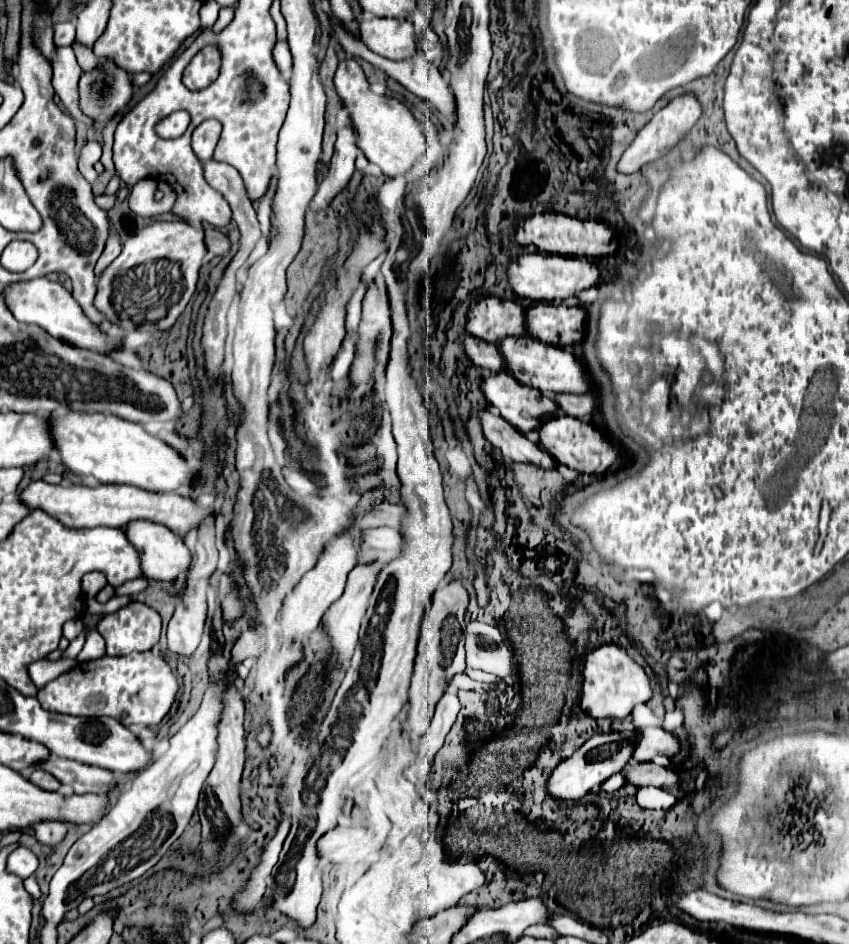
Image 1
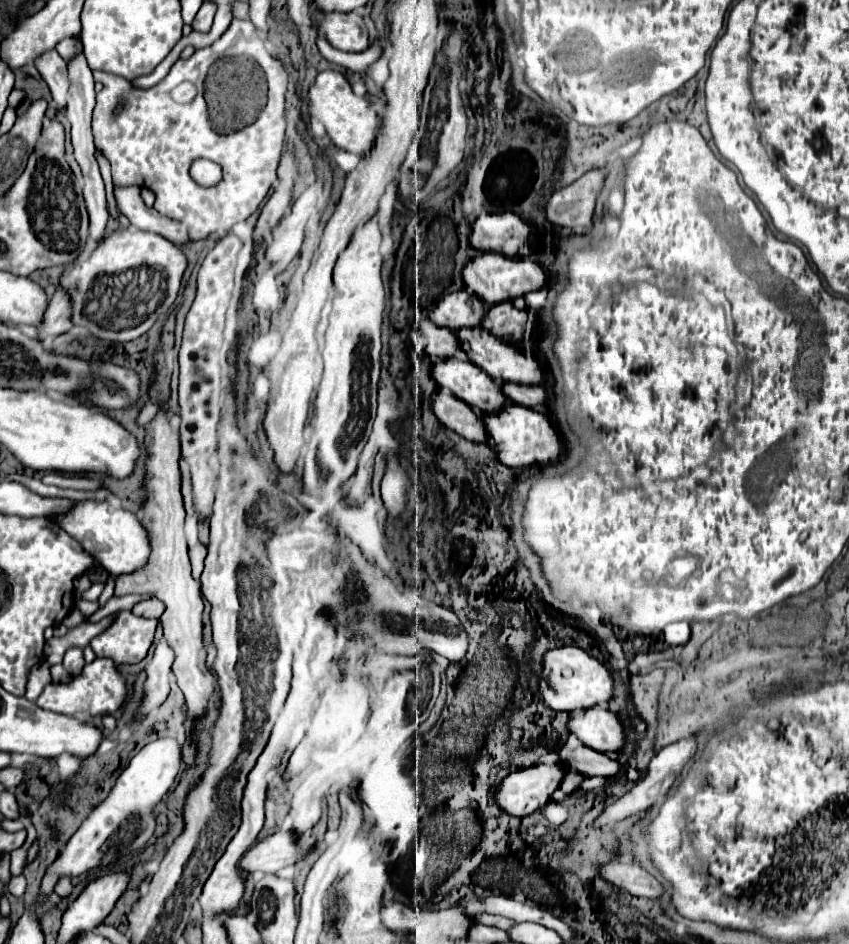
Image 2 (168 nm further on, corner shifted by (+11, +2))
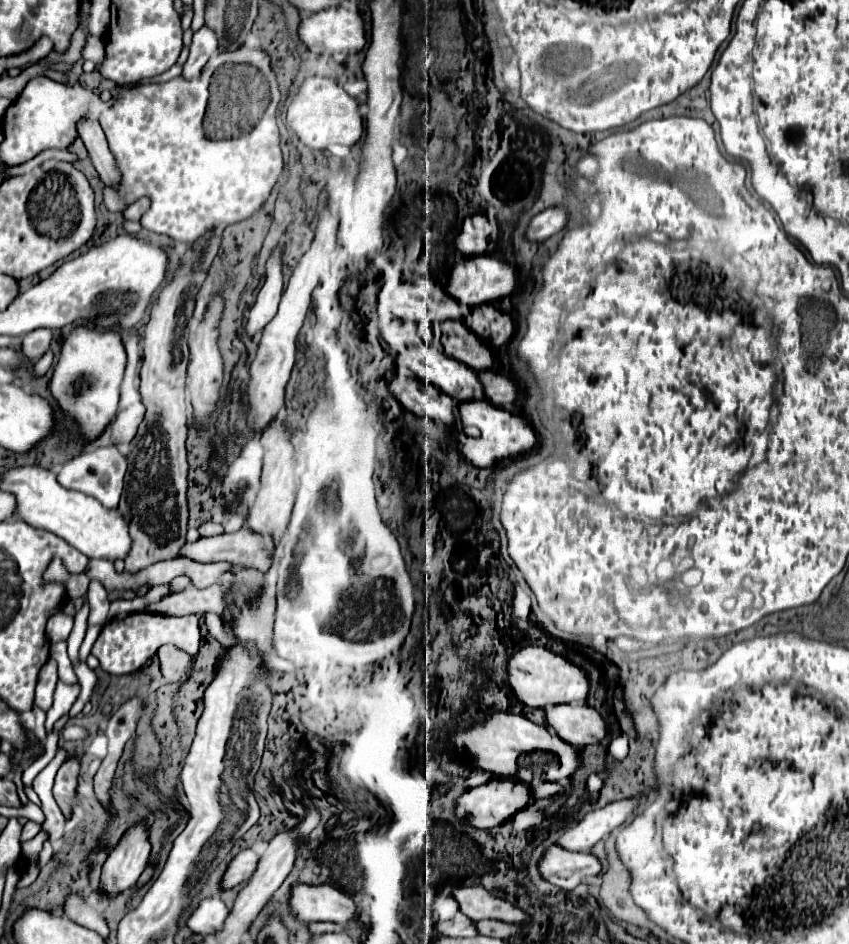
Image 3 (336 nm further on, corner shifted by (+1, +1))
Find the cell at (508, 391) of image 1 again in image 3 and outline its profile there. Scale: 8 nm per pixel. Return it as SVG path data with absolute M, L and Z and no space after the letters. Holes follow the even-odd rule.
M422 342L406 348L402 354L398 354L398 362L406 364L406 368L410 372L414 372L416 376L420 376L424 382L438 386L438 390L442 390L444 394L450 394L452 398L466 402L466 400L482 400L484 392L482 392L482 384L478 382L478 376L472 368L468 368L466 364L450 358L444 354L444 350L436 344L436 346L426 346Z

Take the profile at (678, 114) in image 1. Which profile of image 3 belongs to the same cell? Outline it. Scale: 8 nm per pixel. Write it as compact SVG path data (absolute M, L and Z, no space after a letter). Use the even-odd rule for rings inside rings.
M560 206L548 208L530 220L530 224L526 228L526 238L532 242L542 242L542 240L550 238L554 232L562 230L566 220L568 220L568 216L566 216L564 208L560 208Z

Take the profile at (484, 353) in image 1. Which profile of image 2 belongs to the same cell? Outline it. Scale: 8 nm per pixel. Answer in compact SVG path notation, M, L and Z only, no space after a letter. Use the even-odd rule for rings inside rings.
M428 319L418 323L412 339L416 343L422 343L424 351L432 359L448 359L456 355L456 337L452 337L452 331L438 327Z

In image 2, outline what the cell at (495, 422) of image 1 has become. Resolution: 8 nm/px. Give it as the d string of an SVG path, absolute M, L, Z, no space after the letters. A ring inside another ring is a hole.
M440 391L434 395L432 409L442 425L456 431L460 437L476 443L488 441L488 433L484 433L484 421L480 421L480 415L470 405L464 405L464 401L456 399L452 391Z

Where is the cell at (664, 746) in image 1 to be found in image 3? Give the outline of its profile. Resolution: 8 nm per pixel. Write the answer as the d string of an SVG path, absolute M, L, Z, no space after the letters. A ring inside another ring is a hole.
M578 702L546 706L544 718L548 728L552 728L564 742L584 748L586 744L598 744L606 736L606 724L600 714Z

